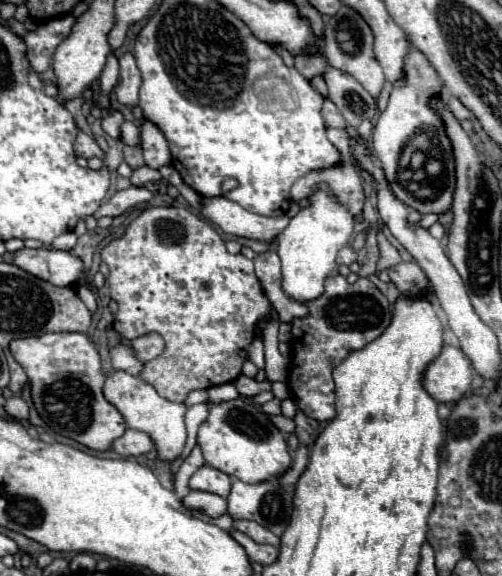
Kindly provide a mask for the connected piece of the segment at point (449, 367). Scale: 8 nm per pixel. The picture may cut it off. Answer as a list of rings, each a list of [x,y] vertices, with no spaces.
[[[443,347],[423,371],[421,383],[437,403],[455,403],[471,389],[473,367],[467,355],[457,347]]]

